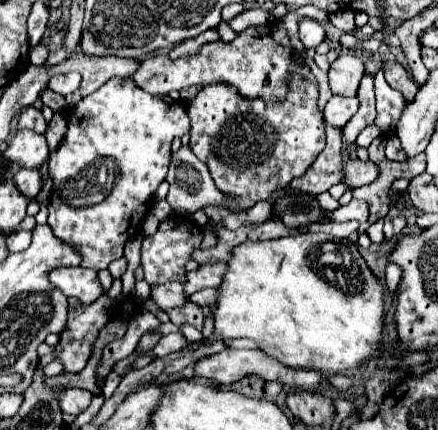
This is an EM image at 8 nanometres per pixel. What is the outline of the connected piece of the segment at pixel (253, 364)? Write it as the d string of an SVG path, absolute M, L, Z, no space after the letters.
M225 348L223 352L219 354L213 354L213 356L207 356L203 360L199 360L195 364L195 378L209 378L209 380L215 380L219 384L233 384L237 382L239 378L243 378L245 374L259 374L261 378L265 378L267 382L271 380L279 380L283 384L289 384L289 386L297 386L297 388L311 388L315 390L321 382L321 374L315 372L315 370L295 370L295 368L289 368L289 366L283 366L281 362L275 362L275 358L267 356L265 352L261 350L231 350L231 348Z

